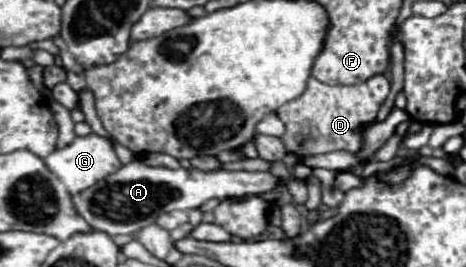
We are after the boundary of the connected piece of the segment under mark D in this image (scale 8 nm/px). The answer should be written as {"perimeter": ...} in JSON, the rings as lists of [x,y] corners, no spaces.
{"perimeter":[[[384,75],[370,77],[360,85],[326,85],[310,77],[306,91],[278,109],[278,115],[286,125],[282,141],[288,153],[302,157],[330,151],[356,153],[364,145],[364,131],[376,123],[376,115],[388,93],[390,83]]]}

